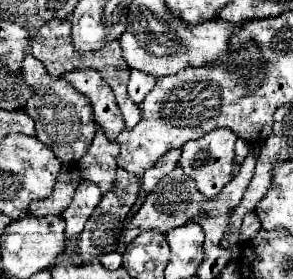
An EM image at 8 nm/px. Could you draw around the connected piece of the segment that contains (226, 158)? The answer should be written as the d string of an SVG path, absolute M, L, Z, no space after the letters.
M214 129L210 133L206 133L206 137L200 137L200 139L194 139L194 141L188 141L184 147L182 147L182 155L180 155L180 161L178 165L182 167L182 171L192 177L196 181L196 187L198 191L212 199L216 197L226 183L230 183L232 179L232 161L234 161L234 143L236 143L236 135L230 131L230 129Z

